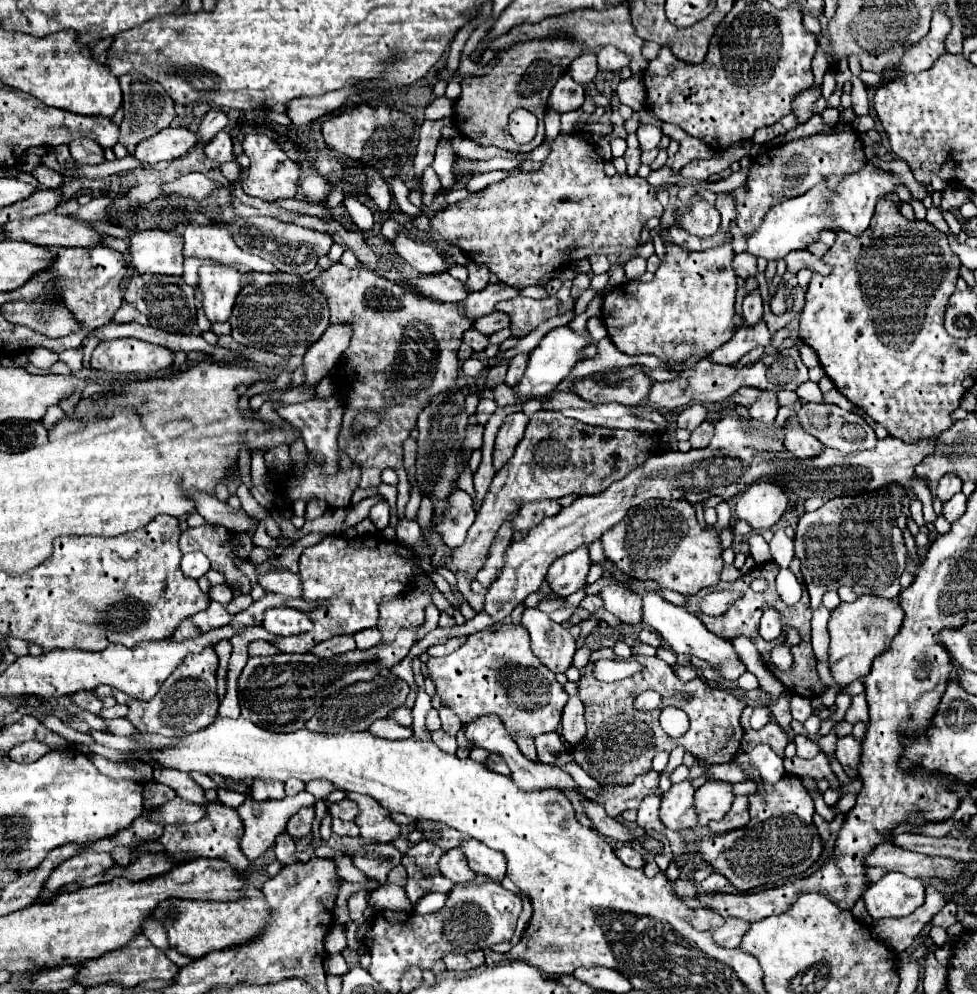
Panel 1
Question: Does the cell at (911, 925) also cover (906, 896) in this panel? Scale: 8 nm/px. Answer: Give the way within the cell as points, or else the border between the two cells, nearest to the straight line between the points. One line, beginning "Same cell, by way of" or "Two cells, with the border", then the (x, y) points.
Two cells, with the border (874, 921), (886, 918), (905, 918), (914, 913), (914, 910), (924, 903), (926, 884)

